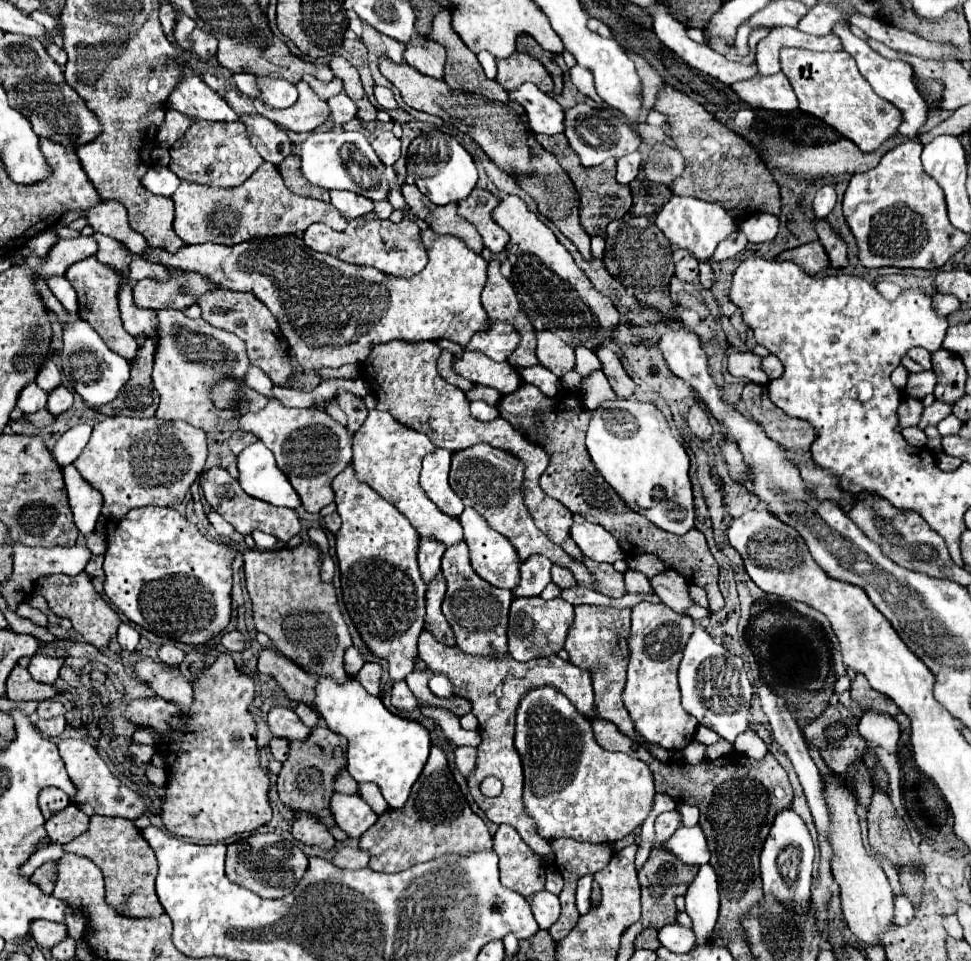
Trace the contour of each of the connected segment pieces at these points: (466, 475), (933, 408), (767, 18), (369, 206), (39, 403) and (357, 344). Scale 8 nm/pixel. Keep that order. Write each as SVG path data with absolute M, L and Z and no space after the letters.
M477 443L453 455L449 485L459 495L465 507L473 507L477 513L481 513L487 519L487 523L495 531L511 539L521 561L525 561L525 557L529 555L541 553L549 557L555 565L569 569L575 575L577 585L595 589L597 585L595 577L589 569L585 569L583 561L577 563L575 557L569 557L561 547L557 547L551 539L547 539L545 533L537 529L537 525L533 523L533 517L523 503L523 471L525 471L525 465L521 463L521 459L513 457L513 453L499 449L499 447L491 447L489 443Z
M933 403L933 405L929 405L929 407L925 407L925 411L923 411L923 415L921 415L921 421L917 423L917 427L923 431L925 427L929 427L929 425L937 425L941 419L945 419L947 415L951 413L951 405L945 405L945 403Z
M771 1L767 7L763 7L755 15L751 15L745 23L739 25L737 37L735 37L737 55L739 57L747 55L747 39L753 29L759 29L759 27L767 27L767 29L797 27L801 17L805 15L805 11L807 11L807 7L797 1Z
M331 191L331 203L347 219L353 219L353 217L373 211L373 201L357 195L357 193L351 193L351 191Z
M29 383L29 387L25 387L25 391L21 391L19 395L19 401L17 401L17 407L29 415L29 413L35 413L35 411L41 411L47 407L47 399L49 395L45 391L41 391L35 383Z
M425 229L421 233L421 239L429 253L429 263L419 275L411 279L395 279L377 269L343 263L327 253L317 253L309 249L303 243L303 239L297 235L251 239L233 247L215 245L215 243L187 245L177 253L153 249L153 251L147 251L145 257L165 267L197 271L213 279L223 289L253 293L275 315L283 335L289 341L291 353L295 355L297 363L303 369L319 371L321 367L341 367L345 363L355 363L355 365L363 363L371 347L377 343L387 343L393 339L399 339L405 343L453 339L465 345L473 333L489 327L485 319L485 309L479 301L487 279L487 261L481 255L467 249L463 241L453 239L451 235L437 235L433 229Z

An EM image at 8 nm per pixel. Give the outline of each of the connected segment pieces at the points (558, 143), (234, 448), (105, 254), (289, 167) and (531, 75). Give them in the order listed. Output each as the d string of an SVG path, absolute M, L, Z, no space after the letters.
M563 133L559 135L535 135L535 139L551 153L557 155L561 167L567 171L567 175L571 177L577 193L579 193L579 221L581 227L585 229L587 235L591 237L605 237L605 227L609 221L613 219L621 219L629 207L631 207L631 191L627 185L619 185L615 181L615 159L607 159L605 163L597 165L597 167L583 167L579 161L579 155L569 147L569 141Z
M235 431L235 433L229 437L227 445L229 445L229 449L231 449L233 455L239 455L239 453L243 451L243 447L249 445L249 443L253 443L253 441L257 441L257 437L253 437L253 435L249 435L249 433Z
M93 235L93 239L97 241L99 249L97 249L97 259L101 263L107 263L107 265L113 265L115 269L119 269L125 275L125 263L129 263L129 259L125 259L125 245L115 241L115 239L109 239L107 235Z
M289 155L285 159L285 163L277 165L279 167L279 173L287 185L289 191L293 191L295 195L303 195L303 197L317 197L317 199L323 199L323 201L329 201L329 191L327 189L319 189L319 187L313 187L309 183L305 183L305 179L301 179L301 173L299 173L299 159L297 155Z
M515 51L511 57L507 59L499 59L497 61L497 83L505 89L505 91L515 91L517 87L521 87L523 83L531 81L535 83L541 91L551 93L553 91L553 79L549 75L549 71L535 61L533 57Z

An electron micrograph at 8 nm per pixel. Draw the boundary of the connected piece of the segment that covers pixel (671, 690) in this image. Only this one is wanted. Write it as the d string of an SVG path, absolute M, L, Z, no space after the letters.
M641 601L631 607L631 631L629 631L629 667L627 683L623 689L623 705L629 711L635 731L649 743L659 745L667 751L685 749L697 729L697 719L681 707L677 669L687 645L689 635L693 633L693 619L687 615L677 615L671 607L663 603Z

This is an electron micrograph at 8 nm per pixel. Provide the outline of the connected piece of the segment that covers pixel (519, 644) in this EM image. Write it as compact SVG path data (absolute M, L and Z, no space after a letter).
M515 597L509 615L509 655L515 661L531 661L537 657L557 655L567 639L567 631L573 623L573 605L557 597L543 601L541 597Z

